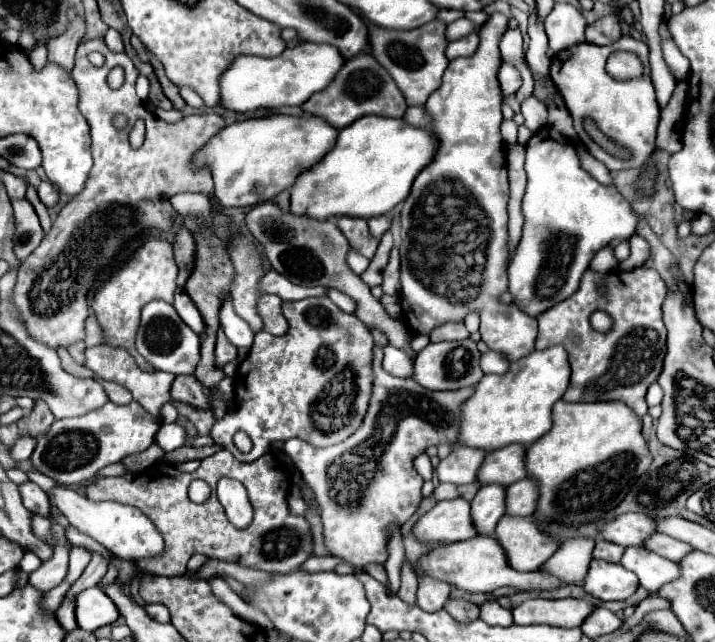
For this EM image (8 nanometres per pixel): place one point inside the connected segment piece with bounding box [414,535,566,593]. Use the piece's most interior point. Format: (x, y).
(480, 564)

